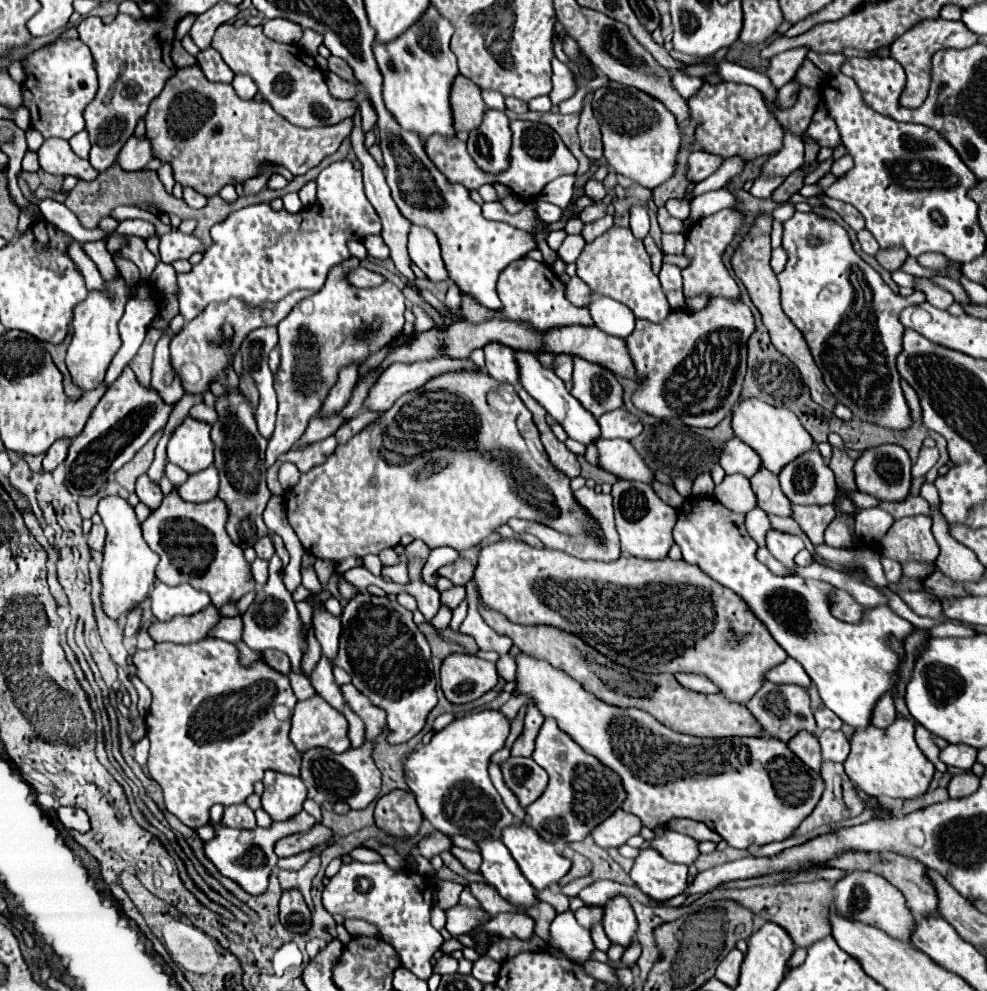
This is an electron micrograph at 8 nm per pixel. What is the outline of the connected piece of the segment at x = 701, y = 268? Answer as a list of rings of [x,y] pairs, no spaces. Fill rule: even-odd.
[[[722,209],[714,215],[698,219],[688,235],[686,235],[686,249],[684,255],[690,257],[690,265],[682,271],[684,277],[684,295],[694,297],[700,293],[708,293],[708,297],[728,297],[728,299],[738,299],[738,285],[722,265],[722,253],[728,247],[728,243],[734,239],[736,231],[742,225],[742,215],[734,209]]]

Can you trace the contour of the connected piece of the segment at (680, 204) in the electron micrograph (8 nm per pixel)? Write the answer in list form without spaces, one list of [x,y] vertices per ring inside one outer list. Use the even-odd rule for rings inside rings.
[[[670,199],[668,203],[666,203],[666,209],[668,209],[668,213],[672,215],[672,217],[676,217],[676,219],[688,219],[688,215],[690,215],[690,201],[686,201],[686,199]]]

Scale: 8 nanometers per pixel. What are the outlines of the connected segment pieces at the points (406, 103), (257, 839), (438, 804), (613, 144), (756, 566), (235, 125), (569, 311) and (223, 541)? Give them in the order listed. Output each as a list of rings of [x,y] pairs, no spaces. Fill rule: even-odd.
[[[430,5],[424,11],[424,17],[420,17],[400,37],[388,43],[374,41],[372,45],[374,57],[384,75],[382,95],[386,109],[404,129],[420,133],[422,139],[428,139],[432,133],[454,135],[448,93],[454,77],[458,75],[458,65],[456,55],[450,51],[452,33],[452,23]]]
[[[216,805],[210,809],[208,825],[214,827],[216,835],[214,835],[214,839],[204,843],[204,853],[214,863],[214,867],[220,871],[220,875],[232,879],[234,883],[238,883],[250,895],[262,895],[268,889],[268,877],[276,869],[276,863],[278,863],[278,857],[274,853],[274,843],[280,837],[286,837],[286,835],[292,835],[292,833],[304,833],[316,823],[316,819],[312,815],[302,811],[296,817],[292,817],[292,821],[272,823],[268,829],[256,827],[252,831],[236,831],[236,829],[226,827],[222,823],[222,811],[220,813],[215,811]]]
[[[480,711],[466,715],[438,731],[428,745],[412,751],[404,761],[404,777],[422,815],[434,829],[446,835],[466,835],[472,841],[500,839],[500,831],[514,823],[514,815],[494,789],[488,763],[510,731],[510,721],[500,711]]]
[[[608,81],[592,93],[590,103],[594,117],[600,123],[604,157],[616,173],[648,189],[656,189],[672,177],[674,159],[682,145],[682,133],[672,113],[668,113],[660,101],[628,85]]]
[[[700,497],[698,503],[686,499],[680,511],[682,513],[678,513],[678,521],[674,527],[674,539],[682,549],[684,561],[690,565],[698,565],[706,575],[710,575],[714,581],[722,583],[724,587],[736,591],[750,605],[752,613],[768,627],[776,643],[804,667],[804,671],[816,685],[820,699],[830,711],[834,711],[844,723],[848,723],[854,729],[868,727],[874,703],[880,699],[880,695],[884,695],[890,689],[892,673],[900,665],[898,655],[886,643],[888,635],[896,633],[896,639],[904,641],[912,633],[912,623],[898,617],[886,605],[868,609],[862,623],[858,625],[838,621],[836,617],[830,615],[828,593],[832,587],[828,583],[816,579],[802,579],[802,577],[778,577],[756,559],[758,547],[756,541],[746,531],[744,515],[726,509],[714,497]]]
[[[198,65],[176,71],[176,77],[172,77],[168,85],[162,89],[162,93],[152,101],[144,121],[146,121],[146,139],[152,145],[154,159],[172,165],[172,175],[176,183],[180,183],[182,187],[192,187],[206,197],[218,195],[220,189],[226,185],[244,185],[244,181],[258,177],[258,167],[264,165],[282,165],[294,175],[304,175],[306,171],[316,167],[324,157],[336,153],[340,143],[346,137],[350,137],[354,129],[352,119],[346,119],[332,127],[312,127],[312,129],[296,127],[288,123],[284,117],[280,117],[268,101],[254,101],[254,99],[244,101],[236,95],[232,85],[208,81]],[[174,121],[180,121],[182,125],[186,121],[186,129],[174,129],[176,127]]]
[[[530,257],[516,259],[512,265],[500,273],[498,281],[498,297],[502,301],[502,313],[488,313],[488,309],[480,309],[476,301],[470,297],[462,295],[462,313],[466,321],[486,321],[492,317],[504,317],[504,319],[514,319],[514,321],[528,321],[532,323],[534,329],[544,331],[550,327],[560,327],[560,325],[592,325],[592,317],[588,313],[588,307],[574,307],[566,297],[564,297],[564,283],[558,281],[556,273],[546,265],[532,261]]]
[[[176,489],[164,497],[160,509],[152,511],[150,517],[142,525],[144,539],[152,551],[160,555],[160,563],[156,567],[156,577],[168,585],[190,583],[200,591],[206,591],[214,603],[214,607],[222,607],[230,599],[238,601],[244,593],[256,587],[250,565],[244,559],[240,547],[236,547],[224,525],[226,525],[228,509],[216,497],[206,503],[186,503],[176,497]]]

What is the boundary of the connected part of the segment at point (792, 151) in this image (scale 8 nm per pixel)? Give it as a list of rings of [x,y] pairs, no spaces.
[[[784,129],[784,143],[782,143],[782,149],[776,151],[768,163],[762,167],[762,173],[764,175],[784,175],[788,177],[792,171],[796,171],[804,161],[804,143],[802,139]]]

